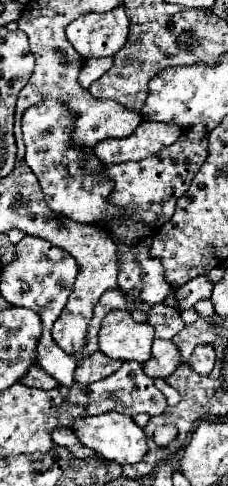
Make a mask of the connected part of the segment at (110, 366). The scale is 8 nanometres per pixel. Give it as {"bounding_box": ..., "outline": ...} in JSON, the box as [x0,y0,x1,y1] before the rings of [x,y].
{"bounding_box":[75,351,123,383],"outline":[[[95,351],[91,357],[83,359],[75,369],[75,381],[79,383],[95,383],[99,379],[105,379],[113,375],[123,361],[115,361],[111,357],[105,357],[101,351]]]}

